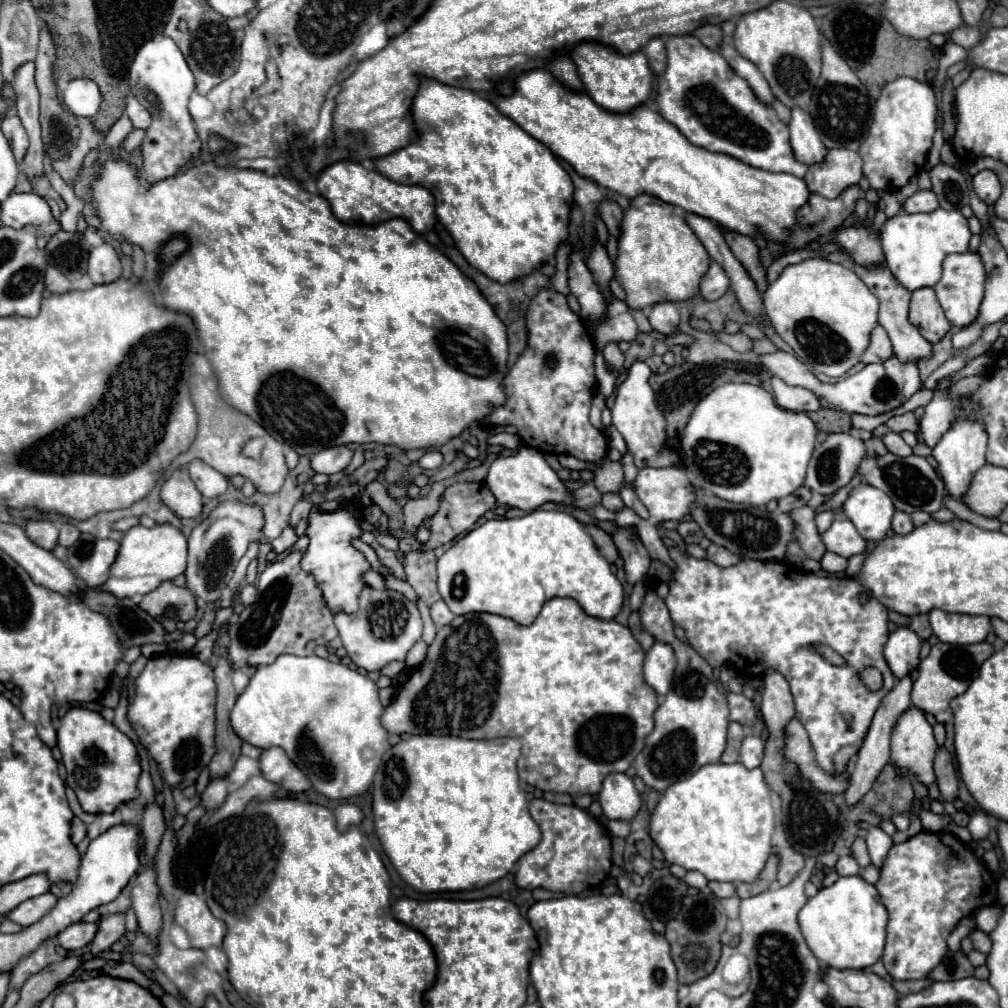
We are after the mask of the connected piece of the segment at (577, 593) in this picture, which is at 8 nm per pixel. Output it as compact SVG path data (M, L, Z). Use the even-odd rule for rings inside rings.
M542 509L524 517L486 521L458 539L438 559L438 591L454 615L486 611L508 617L520 625L530 625L538 617L542 605L552 597L572 597L596 619L614 619L624 601L620 581L610 571L610 563L598 553L584 525L568 513Z

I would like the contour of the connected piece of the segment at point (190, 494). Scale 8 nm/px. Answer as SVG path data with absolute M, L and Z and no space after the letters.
M176 469L160 487L160 499L178 517L198 517L202 513L202 495L186 469Z

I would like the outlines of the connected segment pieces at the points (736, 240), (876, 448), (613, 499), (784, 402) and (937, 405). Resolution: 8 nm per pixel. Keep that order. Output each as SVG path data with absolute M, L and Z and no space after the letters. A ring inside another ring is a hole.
M720 227L720 229L724 233L724 239L726 239L728 247L736 255L736 259L746 267L746 271L750 273L750 277L756 281L758 291L764 293L768 283L766 283L766 269L760 263L760 249L758 249L758 245L748 235L740 235L740 233L728 231L724 227Z
M870 437L870 439L866 439L864 443L866 443L866 451L868 451L868 455L872 455L872 457L884 455L884 453L888 451L888 449L884 447L884 443L882 443L878 437Z
M604 493L602 495L602 505L610 511L622 511L624 509L624 503L622 503L618 493Z
M772 377L772 391L774 391L776 403L784 409L804 411L804 413L820 409L820 401L812 391L808 391L804 387L792 387L778 377Z
M936 391L934 399L926 405L926 413L920 421L920 433L928 447L934 447L938 439L950 429L954 419L954 407L960 407L962 401L952 399L946 391Z

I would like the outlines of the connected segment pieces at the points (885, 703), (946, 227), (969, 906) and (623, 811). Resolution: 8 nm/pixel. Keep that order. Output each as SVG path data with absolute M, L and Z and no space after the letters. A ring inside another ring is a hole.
M906 675L906 677L898 679L898 683L896 683L896 685L888 691L888 695L882 699L882 703L880 703L880 707L878 707L878 711L876 711L876 715L874 715L874 719L872 719L870 731L868 731L868 735L866 735L866 739L864 739L864 745L862 745L862 749L858 751L856 761L854 761L852 769L850 769L848 789L844 791L844 801L846 801L848 807L854 807L854 805L870 791L870 787L872 787L872 783L876 781L876 777L880 775L882 767L888 763L888 759L890 759L890 731L892 731L892 727L894 727L898 715L904 713L904 711L912 705L912 701L910 701L910 691L912 691L912 677Z
M936 209L928 215L908 215L898 213L880 229L880 245L884 253L886 267L892 271L896 281L908 291L916 291L922 287L934 287L940 281L940 267L946 255L968 251L970 241L968 221L960 211L944 211Z
M920 831L908 841L892 845L884 865L880 867L880 879L874 887L878 889L880 901L888 911L888 937L882 953L882 963L890 977L896 981L928 977L930 971L948 953L946 939L956 929L960 919L970 917L982 905L996 905L996 879L986 869L984 861L974 855L970 845L948 831Z
M624 773L606 775L602 789L598 793L598 801L602 805L606 819L630 821L640 809L640 795L632 779Z

